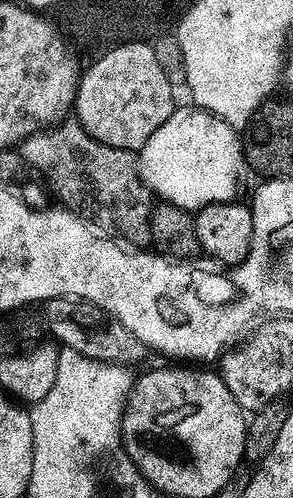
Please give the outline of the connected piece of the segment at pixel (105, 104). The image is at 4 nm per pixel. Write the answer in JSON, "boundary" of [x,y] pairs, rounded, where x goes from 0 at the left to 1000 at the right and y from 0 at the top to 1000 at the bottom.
{"boundary":[[[457,78],[375,98],[263,165],[259,239],[358,291],[474,303],[580,231],[601,201],[580,155],[522,88]]]}

